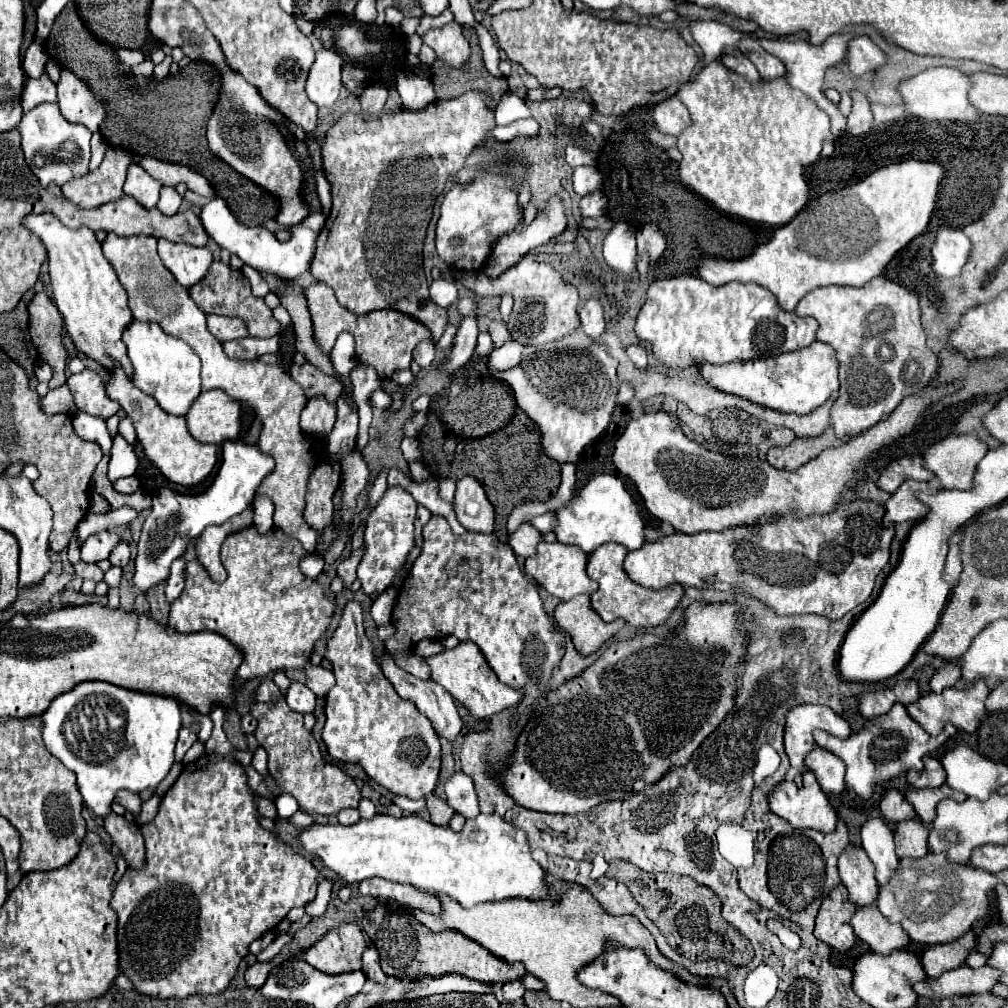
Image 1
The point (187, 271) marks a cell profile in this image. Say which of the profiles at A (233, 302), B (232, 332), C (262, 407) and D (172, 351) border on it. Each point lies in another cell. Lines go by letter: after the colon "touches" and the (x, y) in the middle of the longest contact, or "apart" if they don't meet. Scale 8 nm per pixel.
A: touches (203, 276)
B: apart
C: touches (167, 268)
D: apart

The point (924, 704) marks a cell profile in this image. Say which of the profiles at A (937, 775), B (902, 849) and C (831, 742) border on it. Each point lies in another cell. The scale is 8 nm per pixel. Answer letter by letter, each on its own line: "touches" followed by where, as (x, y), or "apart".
A: apart
B: apart
C: touches (925, 729)

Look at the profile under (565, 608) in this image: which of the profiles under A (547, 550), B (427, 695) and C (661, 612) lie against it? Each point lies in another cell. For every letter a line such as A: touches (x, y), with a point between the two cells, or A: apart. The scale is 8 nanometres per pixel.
A: touches (575, 595)
B: apart
C: touches (599, 614)

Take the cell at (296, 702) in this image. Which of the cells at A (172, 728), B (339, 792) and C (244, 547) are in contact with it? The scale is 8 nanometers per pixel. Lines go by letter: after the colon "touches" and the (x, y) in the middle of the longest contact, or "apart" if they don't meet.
A: apart
B: touches (290, 707)
C: touches (311, 689)

